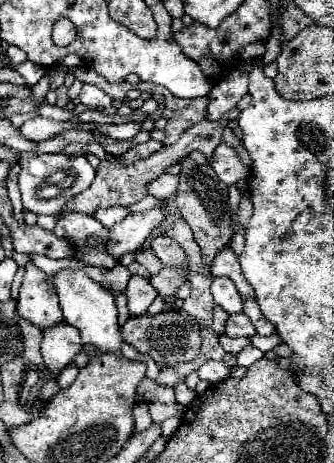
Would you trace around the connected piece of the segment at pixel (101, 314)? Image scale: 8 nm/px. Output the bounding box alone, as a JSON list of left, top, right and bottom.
[49,270,123,356]

